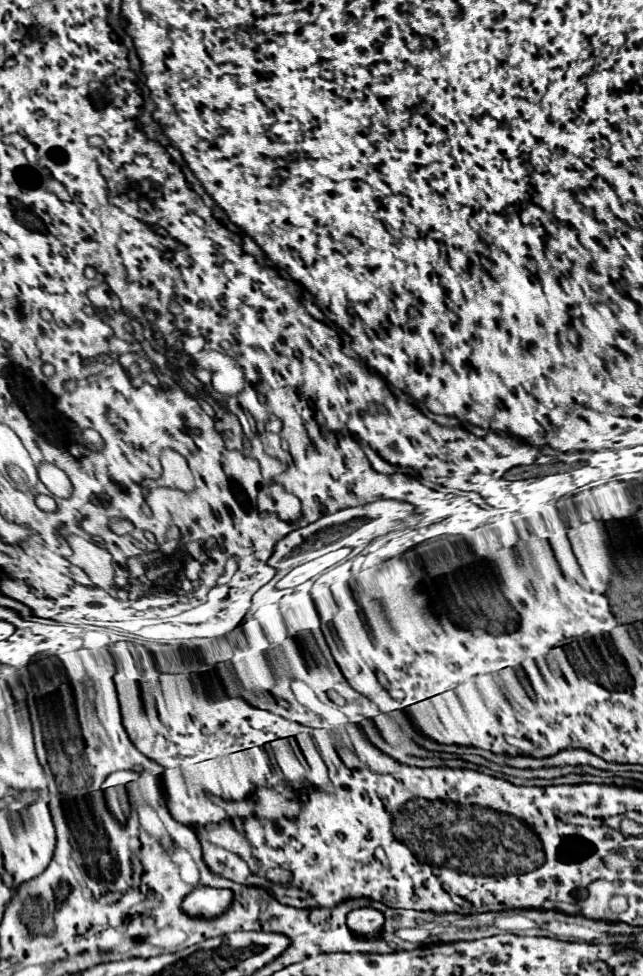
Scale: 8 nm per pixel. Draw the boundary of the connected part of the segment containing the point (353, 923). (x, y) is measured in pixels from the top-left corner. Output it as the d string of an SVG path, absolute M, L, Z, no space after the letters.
M360 908L360 910L352 910L348 914L346 924L348 924L350 932L354 932L356 936L360 936L364 940L376 940L382 936L384 916L382 916L382 912L378 912L374 908Z

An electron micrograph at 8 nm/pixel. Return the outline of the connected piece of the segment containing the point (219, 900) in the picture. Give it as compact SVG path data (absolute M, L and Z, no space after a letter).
M198 886L192 890L184 900L182 900L182 912L194 918L218 918L228 910L232 904L232 892L230 890L220 890L220 888L208 888L208 886Z

